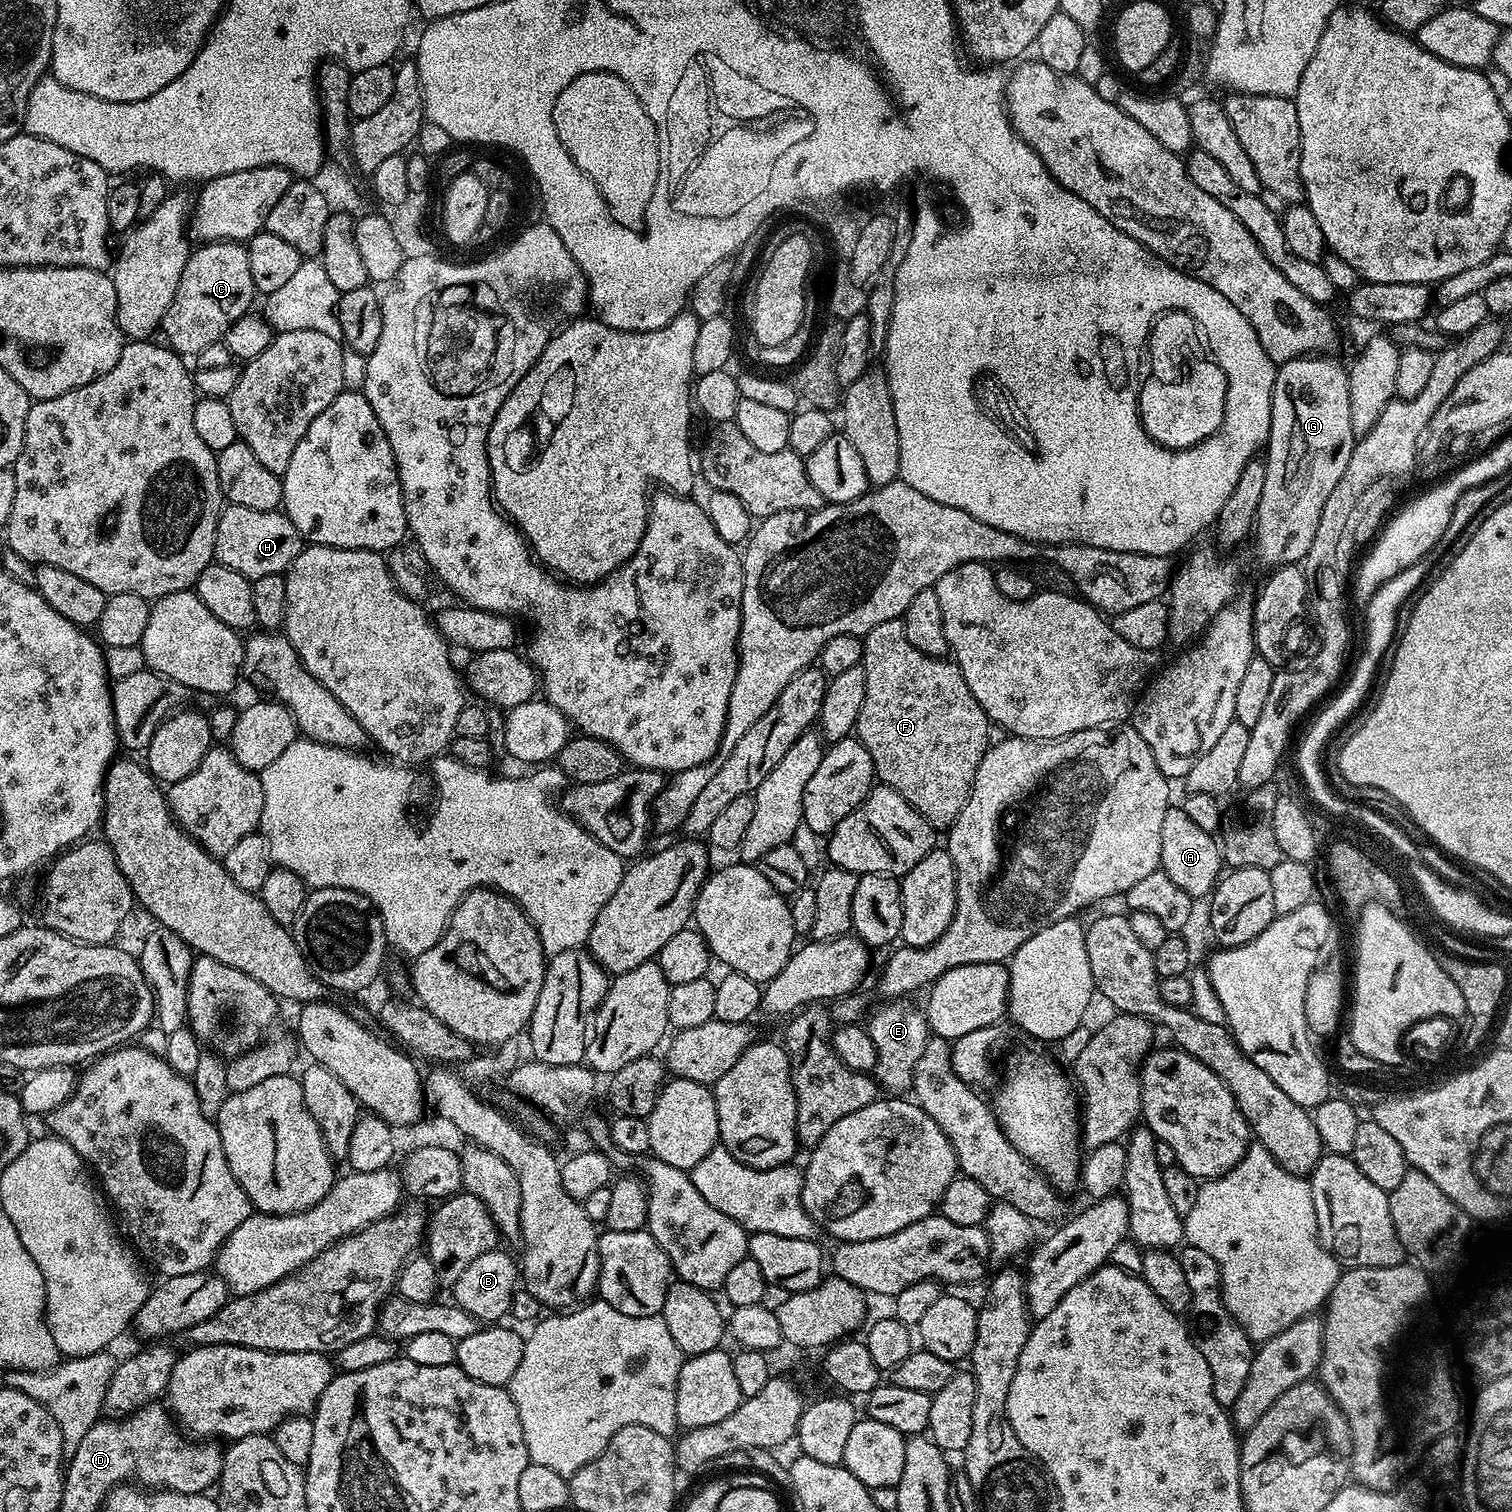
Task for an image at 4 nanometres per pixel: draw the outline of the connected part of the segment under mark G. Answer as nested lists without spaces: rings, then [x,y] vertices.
[[[1328,354],[1300,356],[1297,360],[1287,360],[1276,370],[1270,434],[1266,445],[1266,487],[1262,490],[1262,502],[1258,502],[1254,525],[1256,556],[1268,564],[1269,569],[1300,564],[1308,555],[1310,542],[1314,542],[1314,534],[1322,518],[1322,506],[1326,506],[1326,498],[1330,498],[1334,486],[1338,486],[1338,478],[1342,478],[1342,470],[1346,470],[1352,446],[1358,439],[1350,426],[1348,368],[1332,358]]]

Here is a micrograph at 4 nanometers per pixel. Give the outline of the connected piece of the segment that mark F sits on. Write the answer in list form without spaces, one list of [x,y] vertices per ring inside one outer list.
[[[903,619],[882,622],[882,626],[874,626],[874,630],[867,632],[862,639],[864,642],[862,667],[866,674],[866,698],[862,702],[862,710],[858,714],[854,735],[862,742],[862,746],[866,746],[866,750],[870,754],[872,765],[876,771],[875,779],[881,784],[888,784],[894,790],[898,790],[898,794],[902,794],[902,798],[906,798],[906,802],[910,802],[910,806],[914,806],[914,810],[918,810],[918,814],[922,814],[922,818],[926,818],[932,824],[933,829],[947,830],[951,828],[952,823],[958,818],[962,806],[968,801],[974,774],[978,774],[978,762],[982,762],[982,758],[990,747],[988,715],[982,710],[982,706],[978,706],[978,698],[974,698],[974,694],[970,694],[970,686],[966,686],[966,678],[962,678],[962,670],[957,664],[948,658],[922,654],[922,650],[918,650],[918,646],[910,646],[910,638],[906,638]]]

